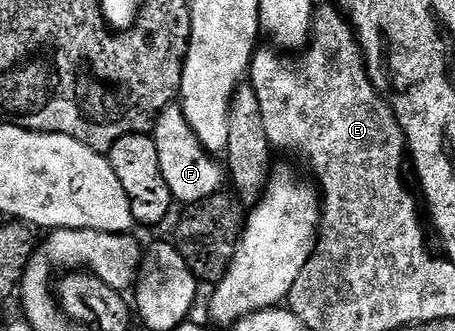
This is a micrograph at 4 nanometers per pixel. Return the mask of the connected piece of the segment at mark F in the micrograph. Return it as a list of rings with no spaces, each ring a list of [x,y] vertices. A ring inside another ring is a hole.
[[[178,104],[168,105],[159,118],[152,131],[152,137],[158,149],[159,166],[162,176],[175,201],[182,204],[196,203],[213,196],[223,189],[226,174],[223,167],[215,161],[197,140],[197,136],[186,122],[183,108]],[[224,182],[224,184],[223,184]]]

